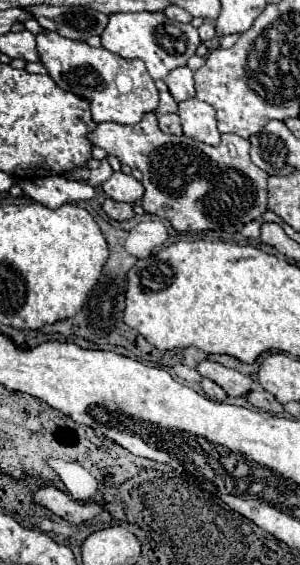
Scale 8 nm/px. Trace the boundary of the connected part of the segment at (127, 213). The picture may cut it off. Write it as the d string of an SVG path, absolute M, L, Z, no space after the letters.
M109 197L103 203L103 211L115 221L127 221L127 219L131 219L135 215L133 207L129 203L117 203L117 201L109 199Z

